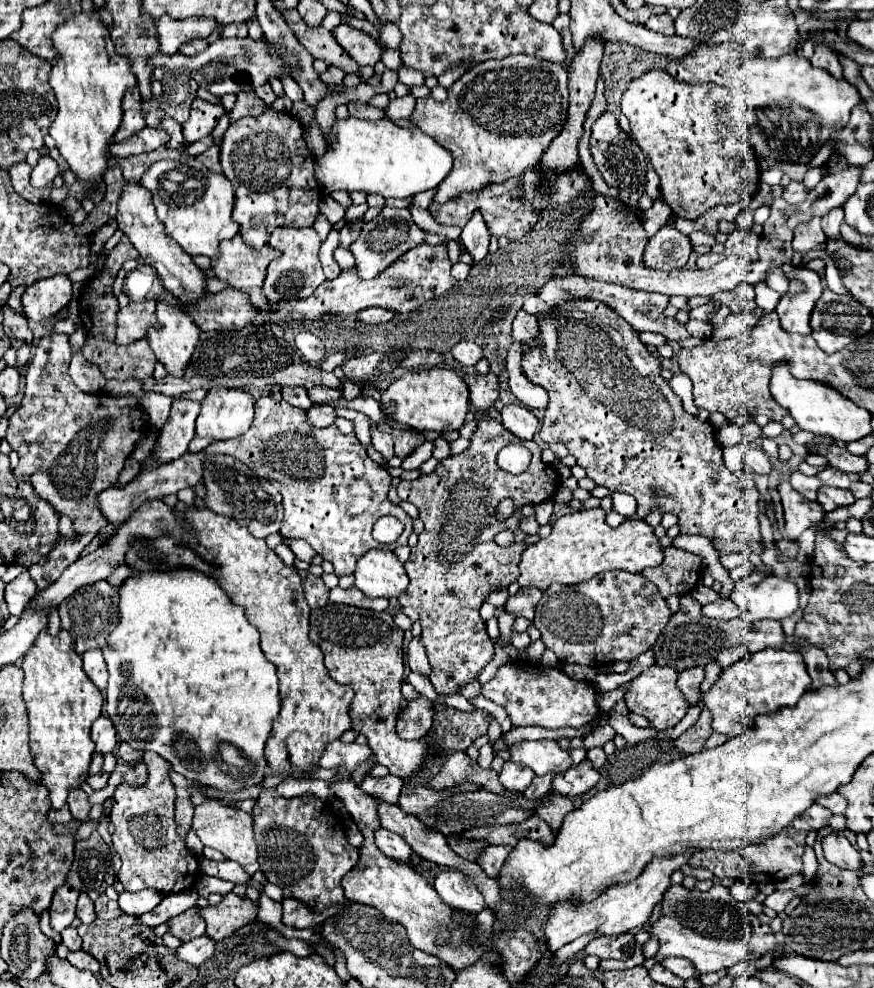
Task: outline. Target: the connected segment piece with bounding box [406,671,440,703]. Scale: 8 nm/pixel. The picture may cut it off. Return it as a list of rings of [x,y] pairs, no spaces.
[[[410,671],[408,677],[406,677],[406,681],[408,681],[418,693],[426,695],[426,697],[432,699],[434,703],[440,703],[440,697],[438,697],[438,693],[434,693],[434,687],[432,687],[432,683],[430,683],[430,679],[428,679],[426,675],[416,673],[416,671]]]

